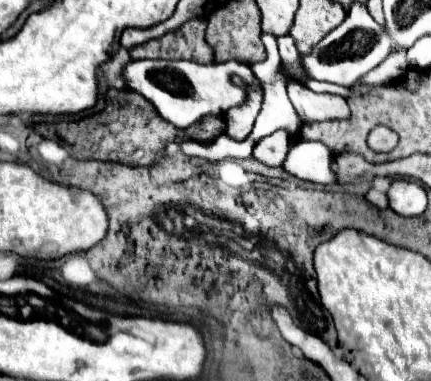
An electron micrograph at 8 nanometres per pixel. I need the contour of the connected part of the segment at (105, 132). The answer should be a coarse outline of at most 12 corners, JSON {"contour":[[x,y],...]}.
{"contour":[[131,90],[103,112],[61,122],[55,138],[77,160],[151,166],[167,144],[213,142],[221,118],[167,130]]}

